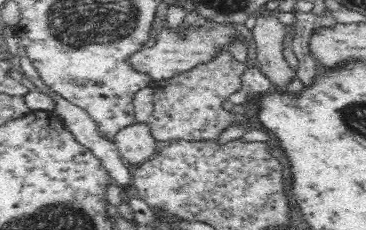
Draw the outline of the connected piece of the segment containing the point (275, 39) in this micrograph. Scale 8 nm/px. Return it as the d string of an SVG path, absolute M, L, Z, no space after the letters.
M262 17L258 19L256 29L252 29L256 47L258 47L258 61L262 71L272 79L272 85L288 85L292 77L292 69L288 67L286 59L282 57L282 41L286 35L286 27L276 17Z

